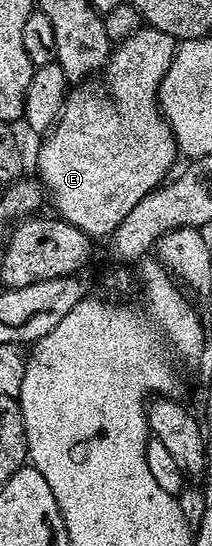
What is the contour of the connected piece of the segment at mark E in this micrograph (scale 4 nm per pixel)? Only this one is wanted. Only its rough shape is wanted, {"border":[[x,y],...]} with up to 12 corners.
{"border":[[177,39],[115,43],[69,89],[36,170],[93,240],[173,173]]}

